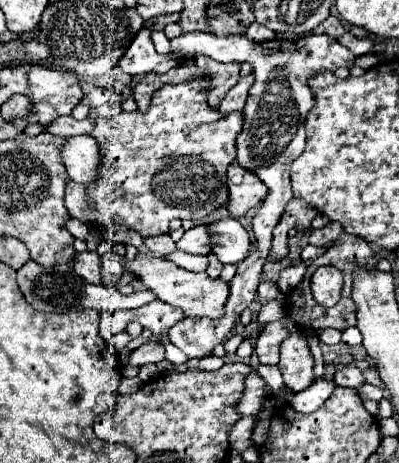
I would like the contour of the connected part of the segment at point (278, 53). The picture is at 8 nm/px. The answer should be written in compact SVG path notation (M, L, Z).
M187 32L171 40L171 52L175 52L177 56L205 54L217 62L249 62L253 66L255 84L249 90L249 98L243 110L243 128L237 136L235 162L241 164L241 168L257 174L257 178L269 188L263 206L259 206L257 214L253 216L253 240L257 244L255 246L257 250L251 250L249 256L239 264L239 270L229 284L229 300L225 306L225 316L217 320L183 318L181 322L169 328L171 344L183 350L189 358L205 358L221 340L229 336L239 314L253 302L257 286L261 284L261 270L271 250L273 228L281 220L287 202L293 198L289 166L305 150L305 118L315 104L313 94L307 88L307 80L319 70L337 70L341 66L353 66L355 56L327 34L321 36L311 34L309 38L297 38L297 40L251 42L245 36L219 38L207 32Z

